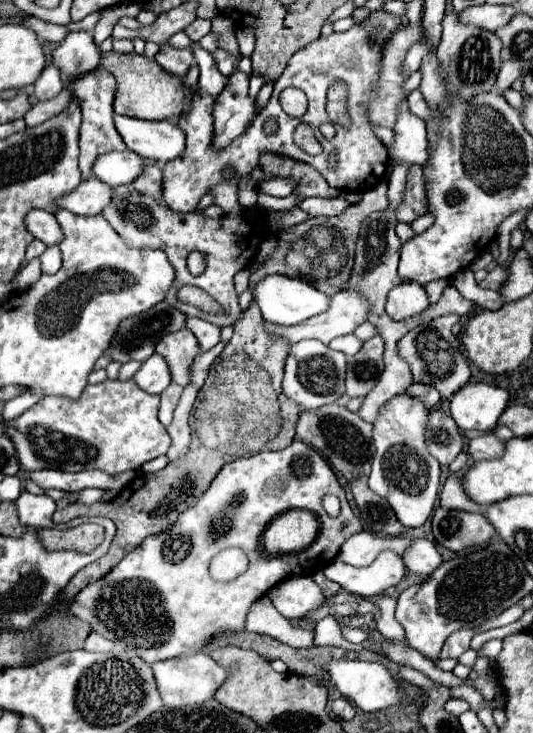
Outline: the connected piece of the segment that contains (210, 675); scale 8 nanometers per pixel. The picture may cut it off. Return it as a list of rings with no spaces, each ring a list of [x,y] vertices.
[[[193,653],[187,657],[175,657],[167,661],[153,663],[153,677],[159,689],[159,695],[169,709],[181,709],[187,705],[201,705],[207,699],[213,697],[215,689],[225,681],[225,669],[217,665],[209,655],[205,653]]]

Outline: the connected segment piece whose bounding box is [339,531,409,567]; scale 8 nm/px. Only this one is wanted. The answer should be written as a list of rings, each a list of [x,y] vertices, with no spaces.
[[[361,531],[359,535],[347,539],[347,543],[339,551],[339,559],[355,567],[367,567],[383,549],[393,549],[395,553],[403,555],[407,545],[407,537],[379,537],[375,533]]]

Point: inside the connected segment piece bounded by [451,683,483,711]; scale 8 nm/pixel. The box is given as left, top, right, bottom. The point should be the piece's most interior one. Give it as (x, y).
(466, 691)

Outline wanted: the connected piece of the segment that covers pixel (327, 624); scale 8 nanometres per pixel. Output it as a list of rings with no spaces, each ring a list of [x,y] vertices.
[[[327,615],[325,619],[321,619],[315,629],[315,639],[313,639],[315,646],[335,646],[342,647],[349,651],[359,652],[363,649],[368,649],[369,643],[364,641],[359,644],[353,644],[343,639],[341,635],[341,627],[337,623],[337,619],[333,615]]]

